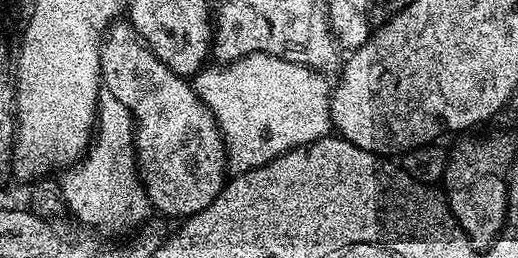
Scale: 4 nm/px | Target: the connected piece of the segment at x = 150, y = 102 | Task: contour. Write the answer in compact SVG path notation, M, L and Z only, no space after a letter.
M124 21L113 23L104 33L100 78L103 90L118 97L132 114L136 169L153 208L179 217L206 209L226 182L224 135L191 82L173 73Z

